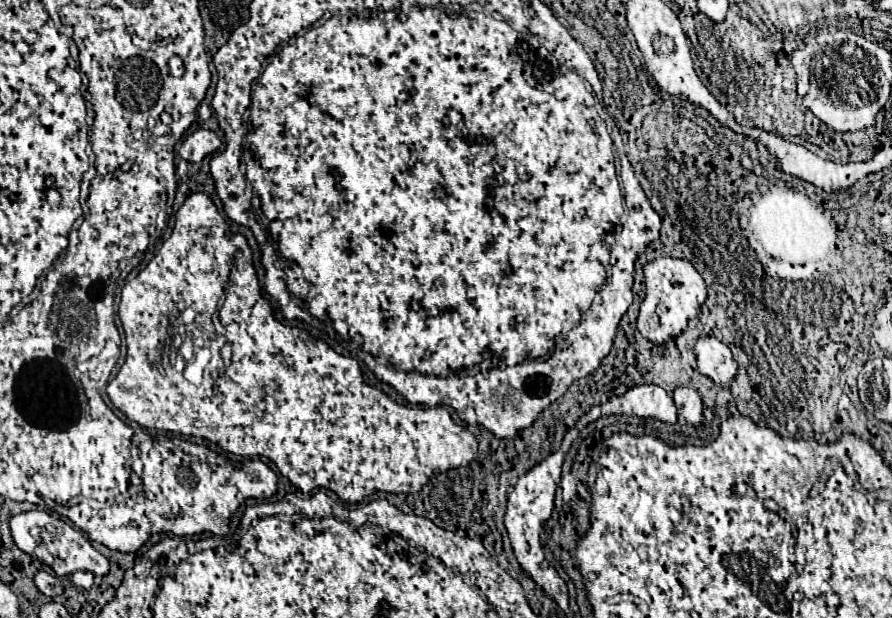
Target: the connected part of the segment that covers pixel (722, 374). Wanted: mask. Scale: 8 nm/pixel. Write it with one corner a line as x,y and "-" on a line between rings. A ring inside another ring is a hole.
703,337
695,345
697,367
699,371
713,379
717,385
727,385
737,375
737,361
731,355
731,349
717,341
715,337

